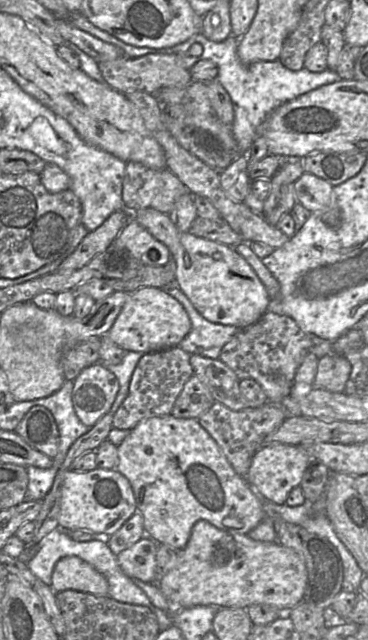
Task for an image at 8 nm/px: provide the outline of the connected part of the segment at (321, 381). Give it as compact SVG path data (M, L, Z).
M326 355L319 359L314 386L334 393L344 392L351 369L345 356Z

